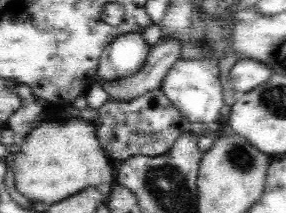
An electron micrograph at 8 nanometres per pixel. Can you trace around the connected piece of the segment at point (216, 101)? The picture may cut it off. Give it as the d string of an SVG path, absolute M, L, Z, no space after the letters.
M216 58L178 59L166 74L159 90L172 102L174 108L191 123L210 124L210 122L220 122L220 113L225 105L218 68Z

